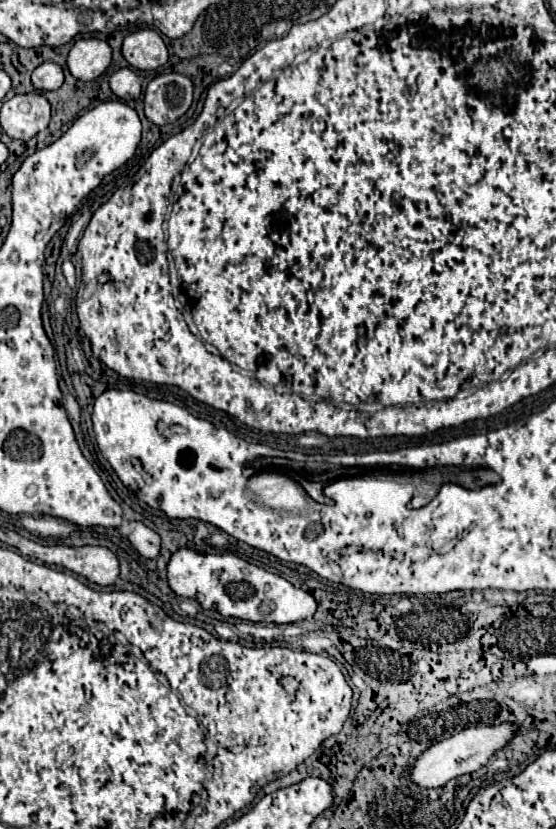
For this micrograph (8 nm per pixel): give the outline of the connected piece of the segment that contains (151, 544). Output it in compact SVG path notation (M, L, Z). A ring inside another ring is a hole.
M135 521L135 523L131 523L129 527L133 529L133 531L129 533L129 543L131 543L143 557L147 557L147 559L157 557L157 555L159 555L159 543L161 543L159 535L157 535L153 529L149 529L147 525L143 525L141 521Z

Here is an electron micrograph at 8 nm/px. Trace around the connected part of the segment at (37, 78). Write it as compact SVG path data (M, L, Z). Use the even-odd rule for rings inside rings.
M47 61L33 71L31 83L37 91L57 91L63 85L63 69L57 63Z

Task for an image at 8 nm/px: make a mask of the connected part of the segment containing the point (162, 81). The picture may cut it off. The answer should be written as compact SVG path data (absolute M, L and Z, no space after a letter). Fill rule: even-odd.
M179 73L155 77L145 89L145 117L155 125L177 121L193 101L193 83Z

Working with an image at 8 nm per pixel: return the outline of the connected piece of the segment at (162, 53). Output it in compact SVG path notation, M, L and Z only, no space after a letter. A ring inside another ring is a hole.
M139 29L135 33L129 33L123 41L121 53L131 67L143 71L165 65L169 57L161 35L153 29Z

